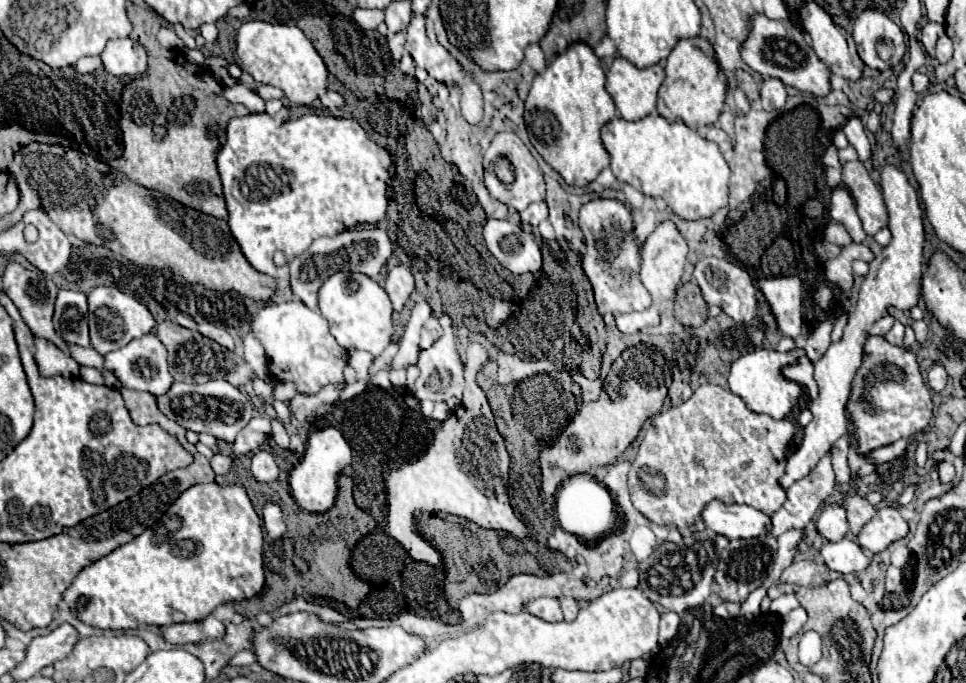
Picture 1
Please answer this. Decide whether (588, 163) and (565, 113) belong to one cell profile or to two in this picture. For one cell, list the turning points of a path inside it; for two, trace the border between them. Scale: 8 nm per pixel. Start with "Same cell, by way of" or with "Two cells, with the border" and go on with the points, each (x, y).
Same cell, by way of (572, 154), (572, 139)

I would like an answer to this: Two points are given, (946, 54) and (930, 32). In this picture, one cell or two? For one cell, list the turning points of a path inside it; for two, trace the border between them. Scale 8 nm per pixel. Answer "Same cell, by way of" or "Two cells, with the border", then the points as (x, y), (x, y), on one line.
Two cells, with the border (932, 59), (935, 53), (935, 47), (939, 37), (946, 35)

